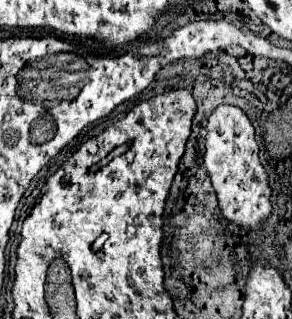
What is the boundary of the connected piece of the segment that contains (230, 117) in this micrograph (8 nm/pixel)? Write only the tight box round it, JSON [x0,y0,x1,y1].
[204,106,272,232]

